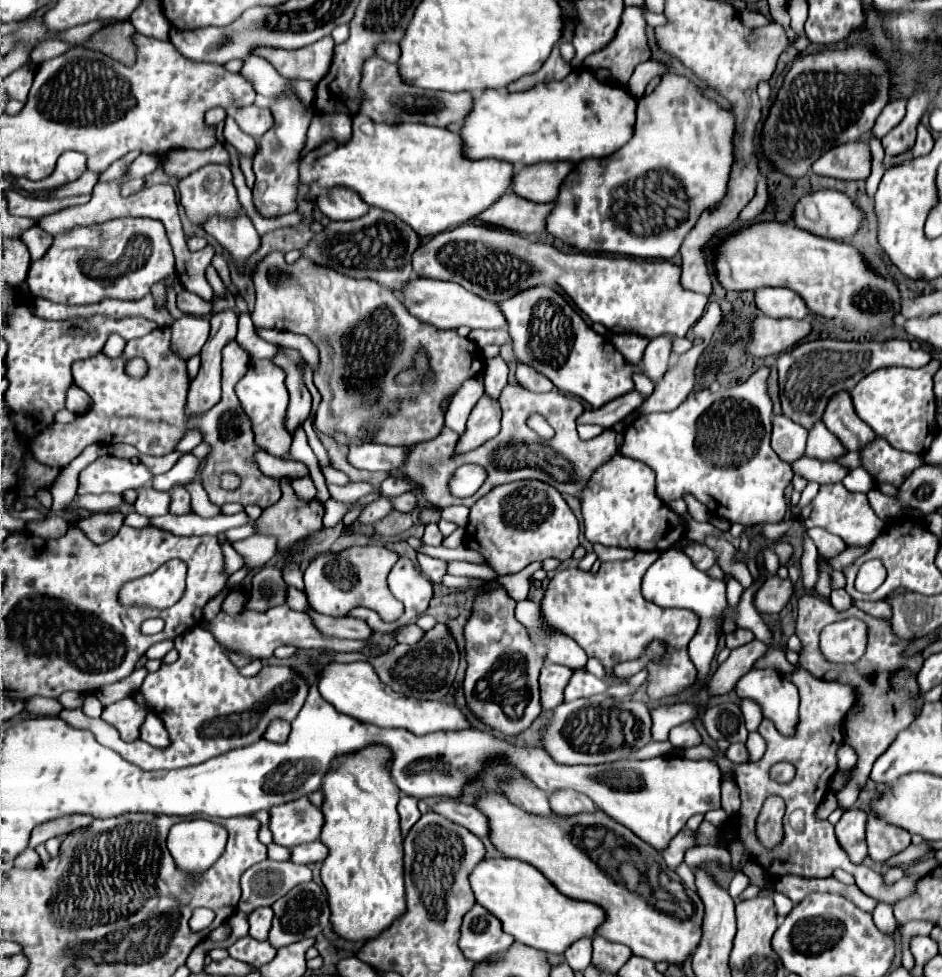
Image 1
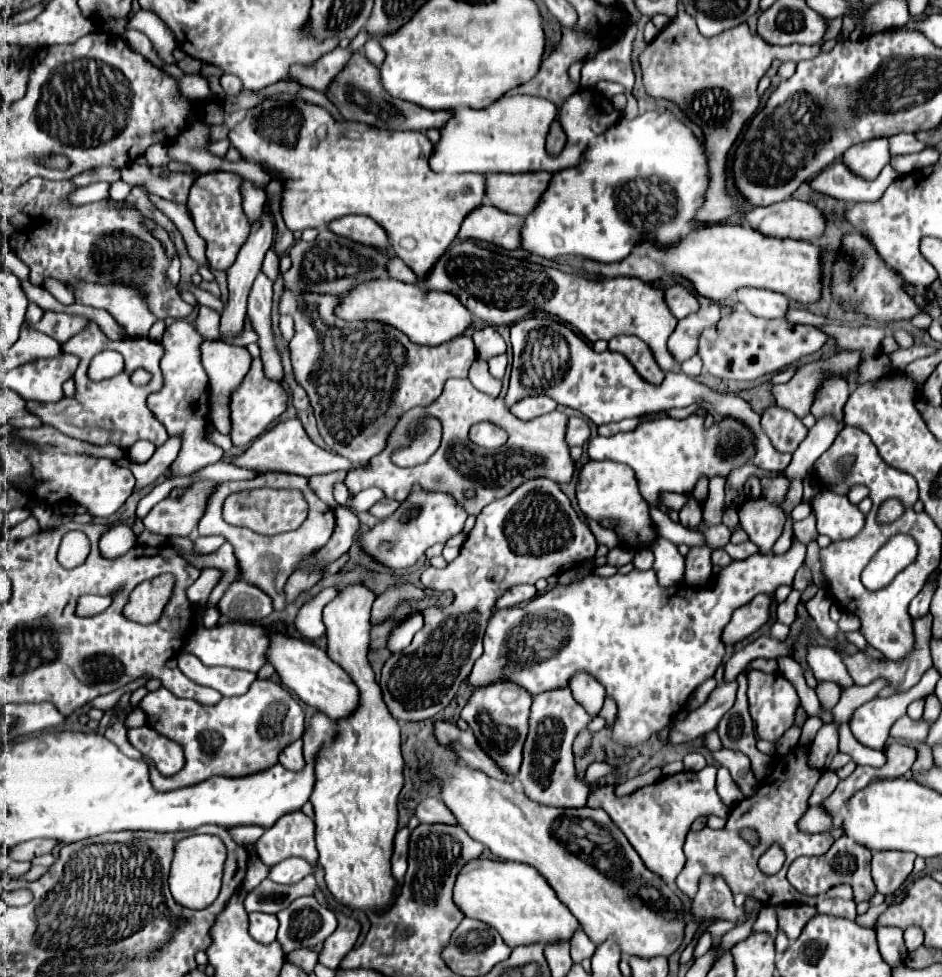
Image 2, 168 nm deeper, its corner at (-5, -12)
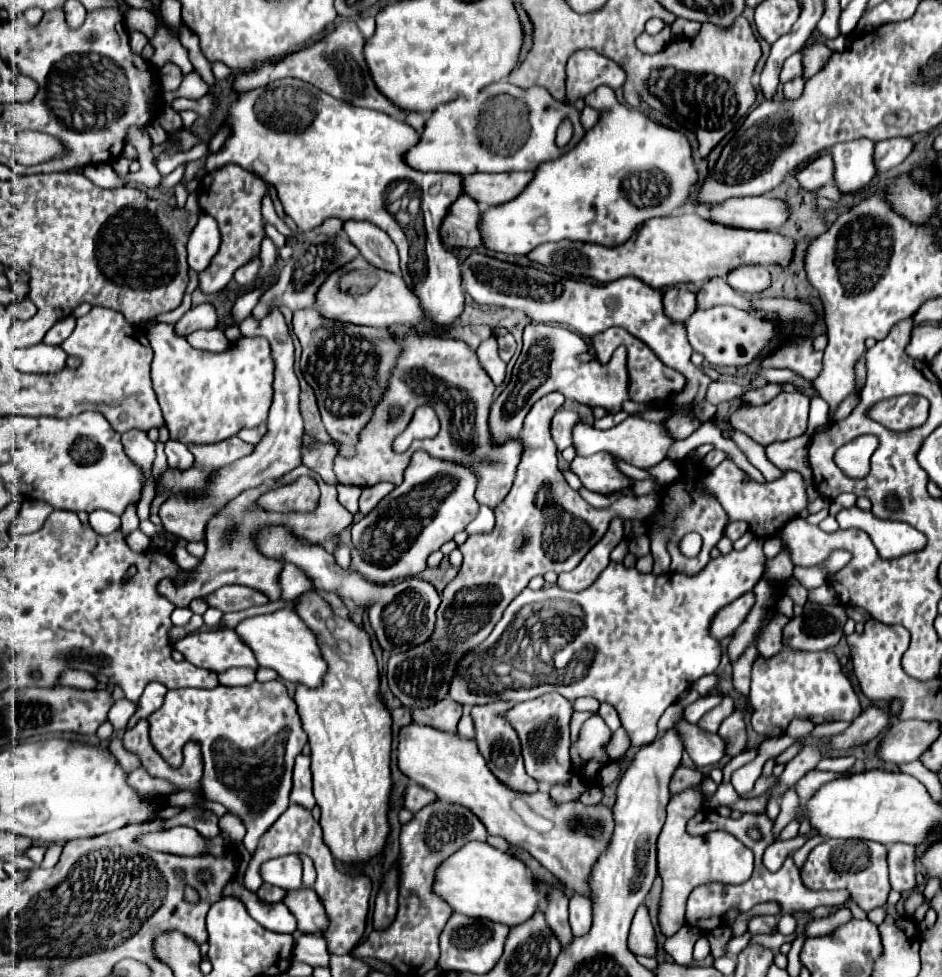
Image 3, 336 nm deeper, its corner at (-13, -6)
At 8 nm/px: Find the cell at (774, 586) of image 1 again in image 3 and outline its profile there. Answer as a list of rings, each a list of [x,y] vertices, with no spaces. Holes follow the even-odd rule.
[[[750,591],[746,595],[740,595],[734,603],[722,607],[722,611],[718,611],[718,615],[714,617],[714,623],[710,623],[710,635],[718,641],[734,635],[734,631],[746,619],[752,605],[754,605],[754,593]]]

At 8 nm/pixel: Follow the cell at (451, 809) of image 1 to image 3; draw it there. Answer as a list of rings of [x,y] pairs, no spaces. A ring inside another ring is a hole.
[[[408,783],[406,793],[404,793],[404,807],[410,809],[412,813],[416,813],[416,811],[420,811],[424,805],[432,803],[434,799],[438,799],[438,797],[436,797],[432,791],[428,791],[428,789],[424,789],[424,787],[416,785],[416,783]]]

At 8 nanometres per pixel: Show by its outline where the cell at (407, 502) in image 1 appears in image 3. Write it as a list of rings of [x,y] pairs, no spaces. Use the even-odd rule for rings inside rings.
[[[378,483],[378,485],[372,485],[372,487],[364,487],[362,495],[360,495],[360,513],[362,515],[370,513],[378,505],[378,501],[382,497],[386,497],[392,489],[394,489],[392,483]]]

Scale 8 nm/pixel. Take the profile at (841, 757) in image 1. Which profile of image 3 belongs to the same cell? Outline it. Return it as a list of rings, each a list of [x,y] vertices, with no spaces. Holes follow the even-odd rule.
[[[836,757],[836,759],[822,759],[818,763],[820,771],[834,771],[834,773],[846,773],[854,765],[854,757]]]

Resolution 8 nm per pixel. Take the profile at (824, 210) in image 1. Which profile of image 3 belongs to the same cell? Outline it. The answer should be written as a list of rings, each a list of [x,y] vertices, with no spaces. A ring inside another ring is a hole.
[[[738,197],[726,199],[710,207],[708,221],[740,227],[740,229],[754,229],[754,231],[774,231],[788,219],[788,207],[780,199],[770,197]]]

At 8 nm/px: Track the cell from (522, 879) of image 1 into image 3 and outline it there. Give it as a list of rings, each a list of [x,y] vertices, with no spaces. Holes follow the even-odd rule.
[[[466,843],[434,875],[434,893],[444,899],[456,913],[476,919],[490,919],[508,927],[524,923],[542,907],[546,893],[538,891],[528,867],[488,843]]]

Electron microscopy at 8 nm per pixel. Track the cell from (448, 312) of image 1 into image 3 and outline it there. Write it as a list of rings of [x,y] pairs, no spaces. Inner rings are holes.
[[[362,257],[352,259],[350,263],[346,263],[346,267],[340,267],[326,277],[326,283],[322,283],[322,287],[318,289],[316,307],[318,311],[322,311],[324,319],[354,325],[390,327],[394,323],[406,323],[412,327],[416,321],[424,321],[424,311],[418,307],[416,295],[408,291],[402,277],[388,271],[380,271]]]

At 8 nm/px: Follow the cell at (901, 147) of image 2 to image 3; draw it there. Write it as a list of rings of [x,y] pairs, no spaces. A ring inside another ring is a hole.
[[[894,137],[886,141],[878,141],[874,147],[874,167],[880,173],[886,173],[900,165],[912,151],[912,141],[906,137]]]

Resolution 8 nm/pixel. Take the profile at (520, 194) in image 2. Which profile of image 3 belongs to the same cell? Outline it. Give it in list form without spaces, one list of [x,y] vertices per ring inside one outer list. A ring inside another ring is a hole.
[[[532,171],[522,173],[474,173],[464,175],[462,191],[470,195],[476,203],[502,205],[518,197],[524,187],[532,181]]]

